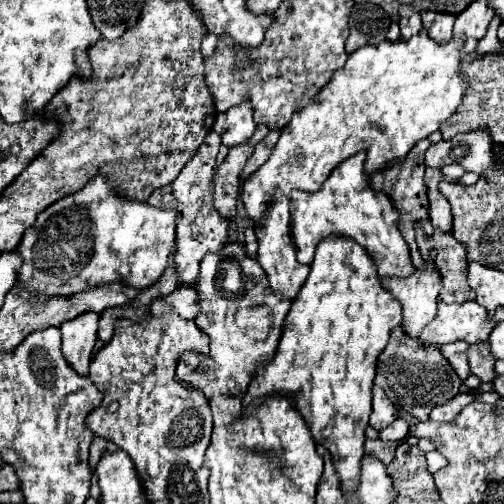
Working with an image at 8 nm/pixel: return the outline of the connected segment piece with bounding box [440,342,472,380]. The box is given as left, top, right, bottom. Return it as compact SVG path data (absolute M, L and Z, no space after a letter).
M452 342L452 344L440 346L442 354L448 358L448 362L452 364L452 368L456 370L456 374L462 380L472 374L470 372L470 362L468 362L468 348L470 348L470 344L466 344L466 342Z

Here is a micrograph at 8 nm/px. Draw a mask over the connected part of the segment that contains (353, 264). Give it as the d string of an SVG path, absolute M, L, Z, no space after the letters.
M328 236L316 250L316 258L310 266L310 276L306 280L306 284L302 286L302 290L298 292L296 300L292 302L292 308L284 320L284 328L282 328L282 336L280 336L280 342L278 342L278 348L276 348L276 356L272 358L272 362L268 362L264 368L258 370L256 378L250 382L248 386L248 392L242 400L244 408L254 400L254 398L260 398L260 396L270 396L270 394L290 394L294 396L294 406L296 410L302 414L308 430L312 432L314 436L314 442L316 444L322 444L324 448L328 448L330 456L332 456L332 462L334 462L334 468L340 476L340 484L344 484L344 492L352 492L352 488L356 488L356 480L360 478L360 460L364 456L364 442L366 442L366 428L368 428L368 416L372 412L372 386L374 386L374 376L376 376L376 362L378 362L378 356L380 356L380 350L384 350L384 346L388 344L388 338L390 338L390 332L400 326L402 322L402 306L400 302L380 286L380 278L376 274L376 266L372 264L370 256L366 256L364 248L358 246L354 240L350 238L340 238L340 236Z

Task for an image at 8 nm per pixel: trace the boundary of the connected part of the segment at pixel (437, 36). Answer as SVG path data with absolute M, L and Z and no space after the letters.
M424 12L422 14L422 24L428 30L428 36L436 40L438 44L448 42L452 38L452 26L454 26L454 16L450 14L438 14L438 12Z

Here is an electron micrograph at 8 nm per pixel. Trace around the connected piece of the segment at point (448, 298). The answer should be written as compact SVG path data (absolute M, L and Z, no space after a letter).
M434 230L432 234L434 252L436 252L436 270L442 276L442 294L440 300L446 304L462 304L474 300L474 292L468 286L468 262L464 258L466 248L454 240L448 232Z

